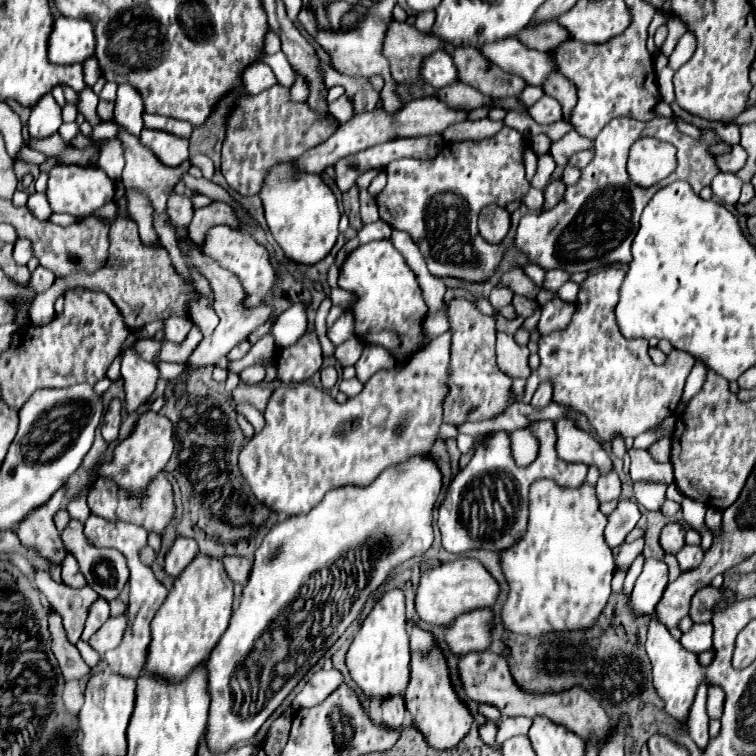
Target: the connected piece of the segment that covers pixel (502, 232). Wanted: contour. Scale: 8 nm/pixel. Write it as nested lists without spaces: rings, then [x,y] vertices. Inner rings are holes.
[[[486,206],[480,212],[478,228],[480,228],[480,236],[486,242],[498,244],[506,238],[508,230],[510,230],[510,212],[500,206]]]

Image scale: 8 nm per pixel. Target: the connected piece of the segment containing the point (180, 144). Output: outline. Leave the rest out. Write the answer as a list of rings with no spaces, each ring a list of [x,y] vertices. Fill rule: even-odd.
[[[144,128],[140,142],[150,148],[154,156],[166,166],[180,166],[184,160],[188,160],[188,140],[182,140],[178,136]]]

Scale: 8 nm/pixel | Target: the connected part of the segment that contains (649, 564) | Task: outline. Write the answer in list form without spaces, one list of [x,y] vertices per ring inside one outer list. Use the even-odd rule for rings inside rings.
[[[648,558],[632,590],[632,598],[630,598],[632,616],[654,614],[654,608],[660,602],[666,584],[668,584],[668,566],[660,560]]]

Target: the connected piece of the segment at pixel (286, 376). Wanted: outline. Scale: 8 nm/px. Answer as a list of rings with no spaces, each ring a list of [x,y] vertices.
[[[316,332],[304,334],[296,344],[278,352],[278,380],[300,384],[310,380],[322,366],[322,348]]]

